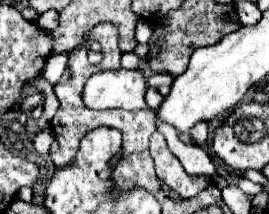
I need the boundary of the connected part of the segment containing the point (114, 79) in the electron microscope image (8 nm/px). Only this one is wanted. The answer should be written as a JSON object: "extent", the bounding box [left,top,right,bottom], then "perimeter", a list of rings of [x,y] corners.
{"extent":[84,70,148,110],"perimeter":[[[142,70],[100,72],[88,78],[84,86],[84,104],[92,110],[146,108],[144,94],[148,90]]]}

